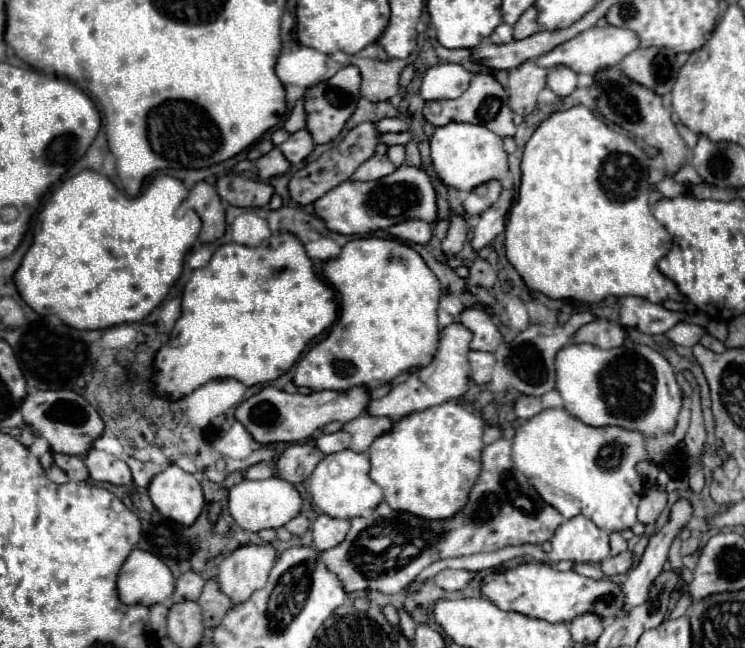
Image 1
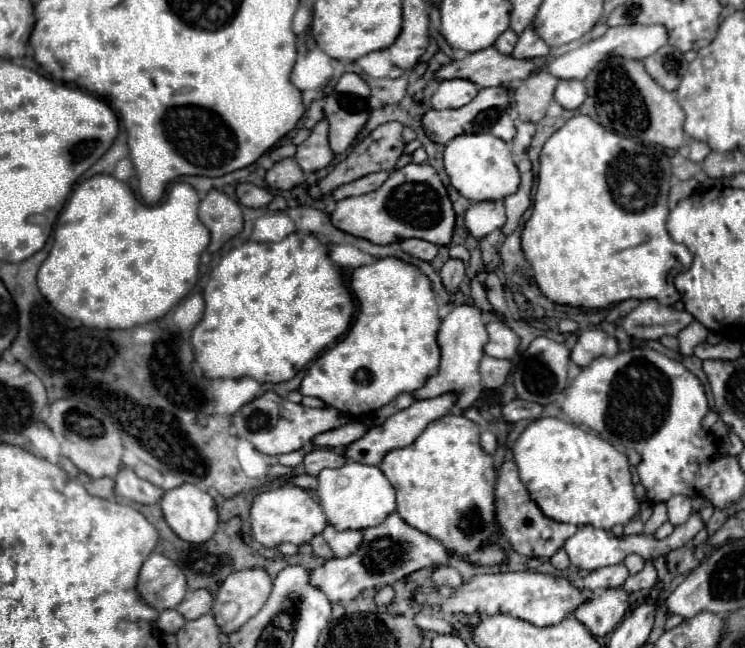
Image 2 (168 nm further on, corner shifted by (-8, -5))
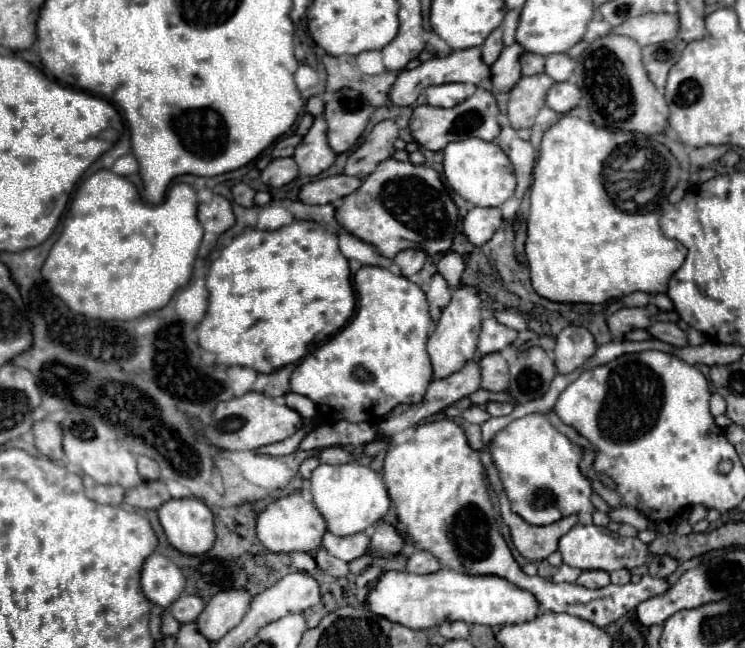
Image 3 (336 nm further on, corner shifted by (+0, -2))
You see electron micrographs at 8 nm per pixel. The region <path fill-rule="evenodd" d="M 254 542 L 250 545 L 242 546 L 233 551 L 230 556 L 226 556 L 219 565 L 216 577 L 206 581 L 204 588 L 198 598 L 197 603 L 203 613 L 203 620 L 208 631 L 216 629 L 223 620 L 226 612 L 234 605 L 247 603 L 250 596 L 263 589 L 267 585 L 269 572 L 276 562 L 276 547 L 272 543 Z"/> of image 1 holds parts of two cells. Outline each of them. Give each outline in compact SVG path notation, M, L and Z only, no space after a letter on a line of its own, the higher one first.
M254 542L226 556L219 565L215 579L219 591L233 605L247 603L250 596L267 585L269 572L276 562L276 547L272 543Z
M215 578L206 581L196 601L202 610L203 620L208 631L216 629L226 612L234 606L231 599L228 599L228 596L224 596L223 592L219 591L218 582Z

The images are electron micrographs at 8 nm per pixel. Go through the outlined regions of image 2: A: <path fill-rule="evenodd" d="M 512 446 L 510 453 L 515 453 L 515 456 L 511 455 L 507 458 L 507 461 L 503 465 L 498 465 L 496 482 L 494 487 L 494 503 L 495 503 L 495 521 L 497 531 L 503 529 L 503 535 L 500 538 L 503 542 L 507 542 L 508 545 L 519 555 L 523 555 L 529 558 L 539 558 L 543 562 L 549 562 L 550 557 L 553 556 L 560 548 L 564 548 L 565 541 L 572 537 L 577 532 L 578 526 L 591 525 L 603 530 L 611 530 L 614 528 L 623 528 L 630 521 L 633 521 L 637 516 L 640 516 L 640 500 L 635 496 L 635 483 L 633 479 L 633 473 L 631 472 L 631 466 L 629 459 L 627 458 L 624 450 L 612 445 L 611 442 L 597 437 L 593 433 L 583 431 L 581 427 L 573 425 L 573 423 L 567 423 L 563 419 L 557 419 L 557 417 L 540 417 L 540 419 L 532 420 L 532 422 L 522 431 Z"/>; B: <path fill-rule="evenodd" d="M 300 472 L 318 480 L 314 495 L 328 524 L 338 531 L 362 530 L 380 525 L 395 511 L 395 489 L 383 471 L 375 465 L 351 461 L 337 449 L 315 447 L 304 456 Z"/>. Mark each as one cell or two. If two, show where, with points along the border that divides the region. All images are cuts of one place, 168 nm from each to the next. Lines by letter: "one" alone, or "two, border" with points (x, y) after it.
A: two, border (510, 457), (518, 469), (518, 477), (536, 504), (551, 518), (577, 526)
B: two, border (350, 460), (337, 467), (323, 468), (316, 478)

